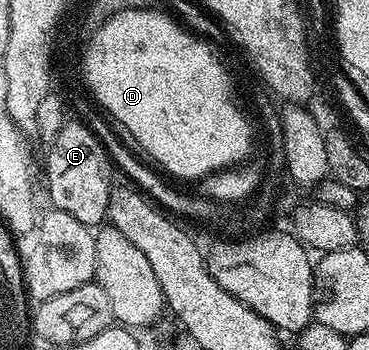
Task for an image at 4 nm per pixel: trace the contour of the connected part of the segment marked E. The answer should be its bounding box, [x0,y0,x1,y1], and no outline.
[42,120,114,228]

